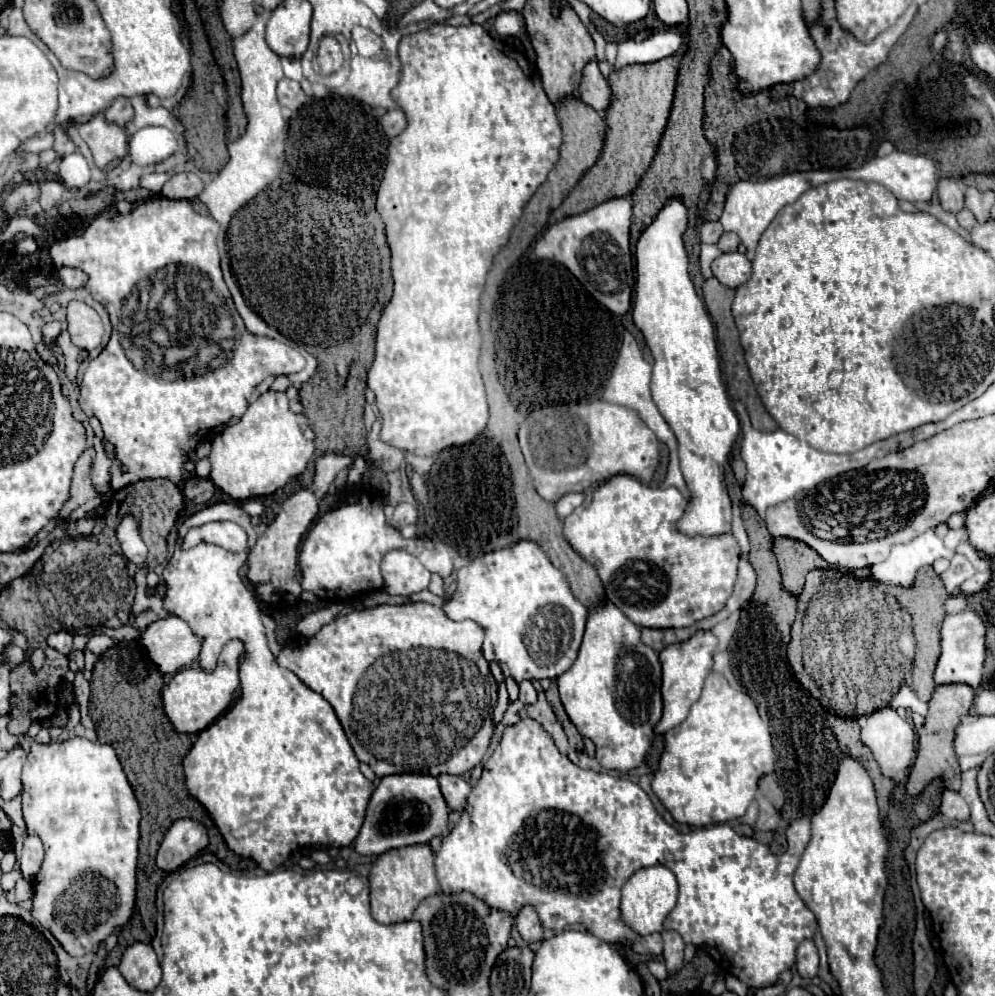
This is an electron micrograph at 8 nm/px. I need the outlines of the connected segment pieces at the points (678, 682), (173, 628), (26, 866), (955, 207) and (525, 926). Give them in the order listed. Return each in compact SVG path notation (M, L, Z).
M697 630L689 640L685 642L677 642L673 646L665 646L665 650L661 650L659 660L663 666L663 684L661 684L661 694L663 694L663 718L661 722L655 726L655 732L669 732L671 728L675 728L677 724L681 724L693 702L697 702L697 698L701 696L701 688L703 688L703 680L705 676L711 672L713 666L713 652L717 648L717 636L711 632L703 632Z
M167 616L145 626L139 632L139 644L145 646L161 674L175 674L183 666L193 664L201 650L201 640L177 616Z
M27 836L25 844L23 844L23 850L21 850L21 874L25 880L33 880L35 874L39 872L41 868L41 862L43 862L43 844L37 836Z
M941 178L937 186L939 202L945 212L959 212L963 208L963 188L957 180L953 178Z
M525 906L517 916L515 916L515 928L521 934L525 942L537 942L543 936L543 926L539 922L539 916L533 906Z

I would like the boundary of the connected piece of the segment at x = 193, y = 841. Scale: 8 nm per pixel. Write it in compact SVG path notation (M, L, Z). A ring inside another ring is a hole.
M179 818L171 824L159 846L157 866L165 872L173 872L193 856L203 852L207 844L209 844L209 834L203 824L191 818Z

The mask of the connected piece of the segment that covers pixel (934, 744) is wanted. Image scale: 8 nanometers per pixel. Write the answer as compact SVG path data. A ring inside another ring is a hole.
M949 684L949 686L937 686L931 700L929 700L929 712L925 716L925 724L919 730L919 750L917 750L917 758L915 764L911 768L909 780L907 780L907 794L915 796L919 792L923 792L923 788L933 780L933 778L943 778L945 786L953 792L957 792L961 788L961 768L957 764L955 752L953 752L953 736L955 736L955 728L961 720L961 716L965 716L969 712L973 704L975 690L969 684Z

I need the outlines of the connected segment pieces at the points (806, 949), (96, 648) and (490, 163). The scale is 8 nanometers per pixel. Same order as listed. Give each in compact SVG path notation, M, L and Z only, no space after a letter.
M805 940L797 950L797 972L801 978L813 978L817 974L819 956L817 948L811 940Z
M97 634L97 636L93 636L91 640L89 640L89 644L87 644L87 648L93 652L93 654L103 654L107 648L111 648L111 646L115 646L115 642L113 642L113 638L109 638L109 636L105 636L105 634Z
M473 22L469 26L433 24L427 30L407 34L399 42L399 60L401 60L401 80L391 90L391 96L405 112L407 126L397 138L389 142L387 166L385 166L381 186L377 190L377 204L375 204L381 220L385 222L387 242L391 248L393 295L389 304L383 308L379 324L377 324L377 348L375 348L375 360L369 368L367 386L375 392L377 406L383 416L381 440L393 448L401 448L417 456L433 456L441 452L443 448L469 444L479 432L483 432L487 424L487 418L489 418L487 400L485 400L485 388L483 388L483 380L479 372L479 350L481 350L481 334L477 326L479 298L481 298L485 278L487 278L487 272L491 268L495 254L501 250L501 246L507 244L511 228L515 226L515 220L521 218L523 206L529 202L533 192L545 182L549 170L559 160L561 126L555 114L555 106L551 104L551 100L547 98L543 90L537 68L533 68L523 54L511 50L499 40L493 40L479 24L473 24Z

